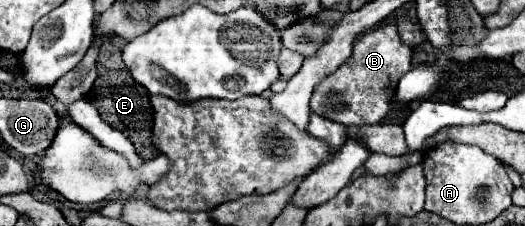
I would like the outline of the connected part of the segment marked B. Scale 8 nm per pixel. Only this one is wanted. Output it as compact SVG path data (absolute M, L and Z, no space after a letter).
M395 24L373 28L355 42L353 56L315 86L311 110L345 126L381 122L389 112L389 102L395 94L397 82L411 68L411 54L413 50L401 42Z

